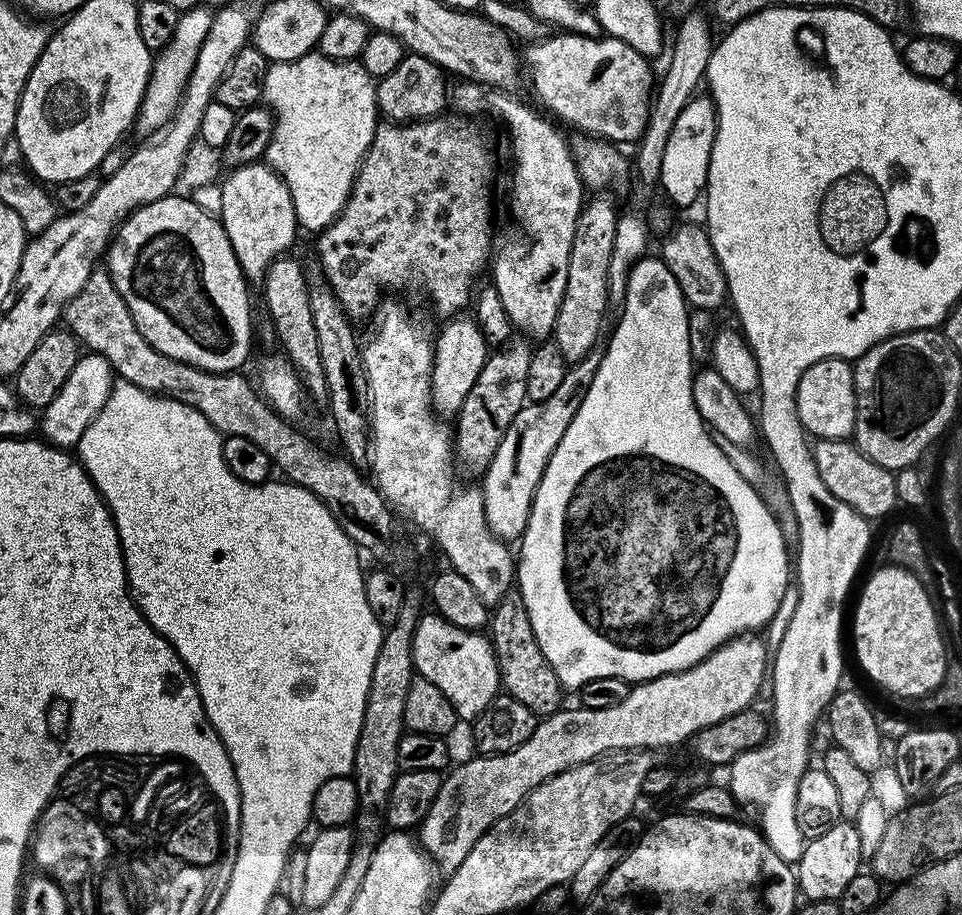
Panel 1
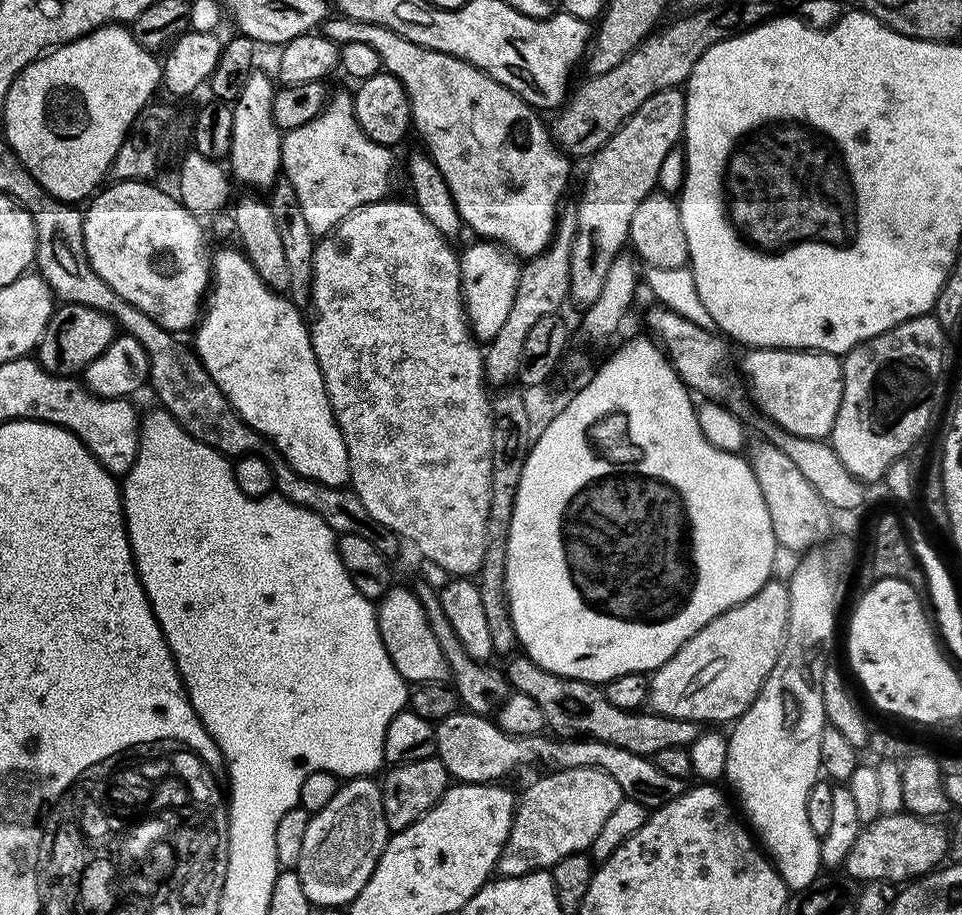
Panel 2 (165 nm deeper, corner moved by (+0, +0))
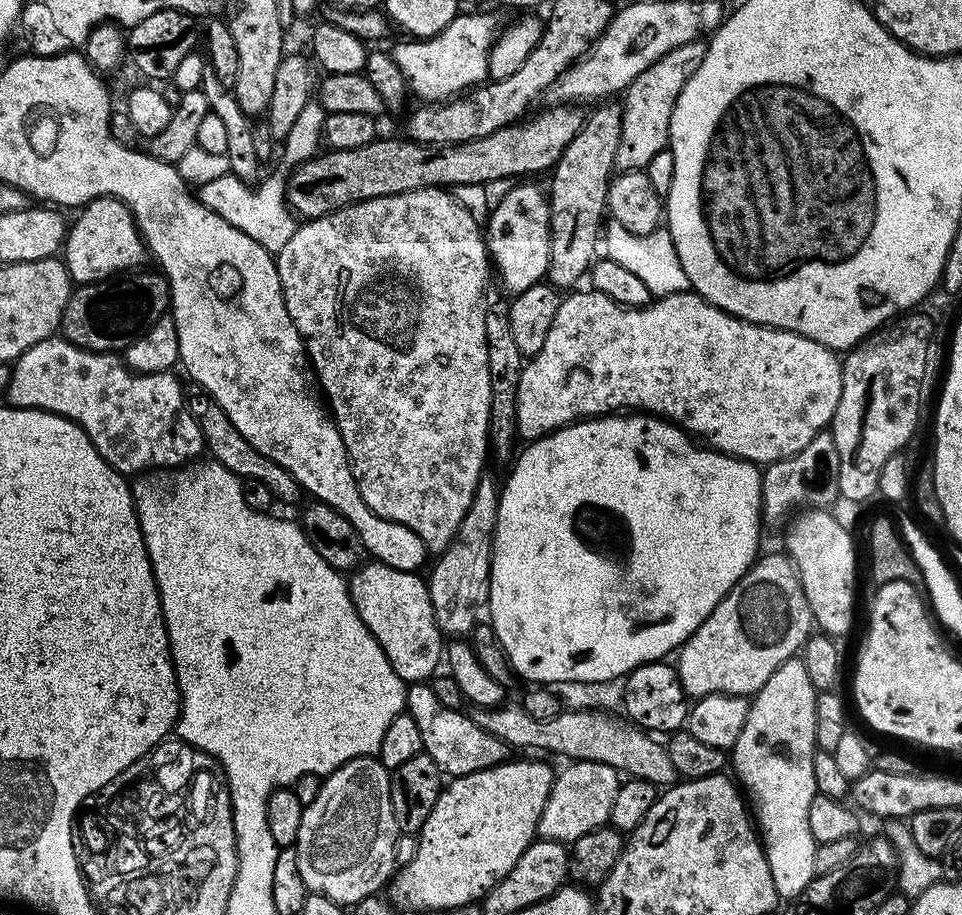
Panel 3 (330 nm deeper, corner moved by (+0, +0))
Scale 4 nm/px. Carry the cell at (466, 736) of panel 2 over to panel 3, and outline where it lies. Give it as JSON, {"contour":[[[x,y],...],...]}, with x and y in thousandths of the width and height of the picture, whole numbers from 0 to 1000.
{"contour":[[[428,745],[423,749],[422,776],[426,785],[430,785],[430,790],[439,801],[440,822],[451,828],[451,833],[463,849],[473,850],[493,846],[497,842],[518,837],[529,830],[530,819],[527,813],[505,802],[505,798],[497,795],[491,788],[490,781],[483,780],[479,775],[459,772],[459,767],[451,763],[448,746]]]}

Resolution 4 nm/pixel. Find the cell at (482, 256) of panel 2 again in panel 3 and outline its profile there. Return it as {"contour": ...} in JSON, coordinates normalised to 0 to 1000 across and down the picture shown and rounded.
{"contour":[[[541,199],[537,205],[532,205],[520,220],[515,220],[514,226],[505,244],[505,270],[514,290],[514,297],[520,301],[519,309],[523,318],[535,321],[543,317],[551,317],[551,313],[562,309],[569,303],[572,286],[572,234],[570,233],[570,216],[561,210],[553,199]]]}

